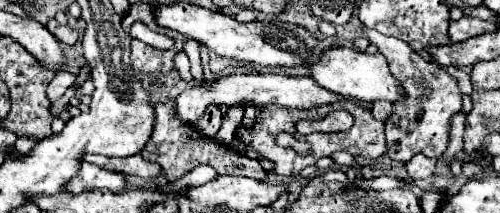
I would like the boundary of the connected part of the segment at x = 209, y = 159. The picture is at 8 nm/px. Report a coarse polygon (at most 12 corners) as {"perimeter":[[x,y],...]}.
{"perimeter":[[159,99],[155,133],[141,151],[169,183],[197,165],[267,179],[259,161],[175,117]]}

